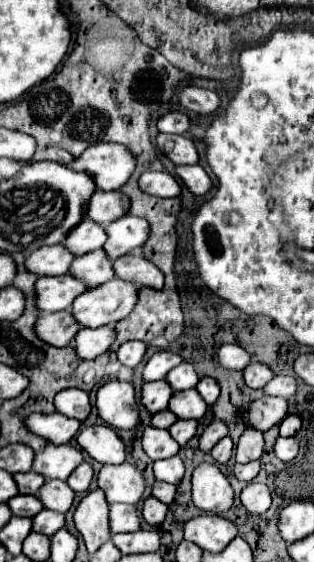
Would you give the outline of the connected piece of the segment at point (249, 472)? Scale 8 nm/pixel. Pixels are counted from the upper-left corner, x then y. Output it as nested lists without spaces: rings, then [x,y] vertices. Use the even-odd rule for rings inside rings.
[[[249,462],[249,464],[235,464],[235,478],[241,482],[251,482],[257,472],[259,472],[259,462]]]

